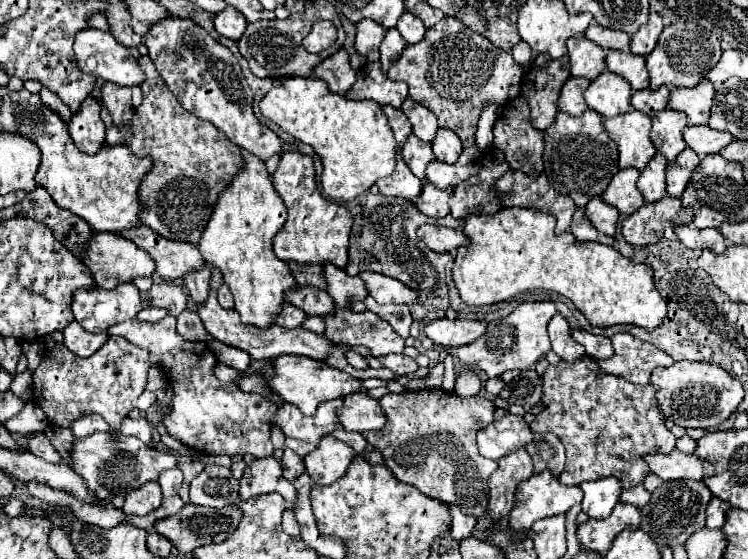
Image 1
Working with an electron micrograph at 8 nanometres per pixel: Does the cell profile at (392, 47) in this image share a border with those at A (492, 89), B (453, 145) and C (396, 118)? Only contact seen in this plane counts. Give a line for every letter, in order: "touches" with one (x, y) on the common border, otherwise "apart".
A: touches (396, 60)
B: apart
C: apart

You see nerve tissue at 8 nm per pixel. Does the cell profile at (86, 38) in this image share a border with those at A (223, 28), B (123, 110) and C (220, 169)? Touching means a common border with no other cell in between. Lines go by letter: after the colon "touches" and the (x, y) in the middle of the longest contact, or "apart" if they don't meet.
A: apart
B: touches (117, 85)
C: touches (142, 71)

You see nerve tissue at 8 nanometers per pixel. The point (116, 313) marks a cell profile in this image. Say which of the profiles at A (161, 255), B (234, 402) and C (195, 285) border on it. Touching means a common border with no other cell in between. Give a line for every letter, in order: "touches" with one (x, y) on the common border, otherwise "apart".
A: apart
B: touches (120, 322)
C: apart

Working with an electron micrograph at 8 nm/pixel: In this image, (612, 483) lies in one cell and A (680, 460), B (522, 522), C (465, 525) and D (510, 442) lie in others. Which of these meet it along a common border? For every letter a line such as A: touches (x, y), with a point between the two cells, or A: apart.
A: apart
B: touches (581, 492)
C: apart
D: apart

